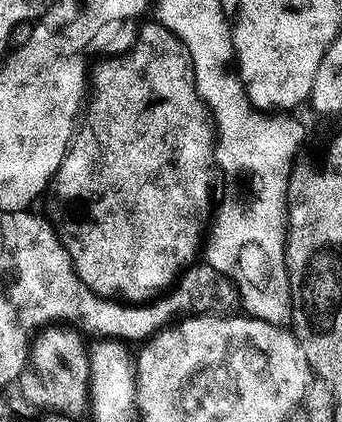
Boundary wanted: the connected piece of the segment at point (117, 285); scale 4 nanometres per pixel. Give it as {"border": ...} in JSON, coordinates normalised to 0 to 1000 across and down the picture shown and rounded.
{"border":[[[442,50],[442,55],[418,52],[406,69],[404,83],[389,85],[386,100],[377,111],[365,114],[354,126],[357,130],[333,130],[325,140],[310,140],[301,149],[272,152],[269,175],[257,187],[257,242],[246,254],[246,280],[237,284],[234,299],[225,303],[222,318],[208,327],[202,348],[193,351],[193,370],[187,382],[175,391],[175,400],[164,400],[158,422],[146,427],[146,441],[140,445],[140,464],[146,462],[146,509],[140,507],[143,526],[152,531],[161,547],[170,550],[170,569],[187,581],[187,590],[199,600],[199,609],[216,623],[216,645],[234,656],[234,666],[246,666],[246,675],[257,675],[257,685],[269,685],[269,694],[281,694],[292,704],[307,709],[327,709],[336,713],[354,713],[371,723],[427,723],[442,716],[439,709],[447,699],[471,694],[482,680],[512,678],[515,664],[529,654],[532,645],[547,633],[558,630],[582,611],[585,597],[596,585],[596,559],[608,547],[608,531],[620,519],[620,500],[614,491],[614,441],[626,434],[626,415],[632,417],[632,389],[626,384],[626,344],[632,336],[632,303],[626,299],[623,280],[614,263],[602,254],[602,244],[585,230],[585,220],[573,211],[567,199],[567,166],[556,152],[556,128],[544,123],[544,111],[535,107],[515,85],[500,78],[497,71],[480,57]]]}

